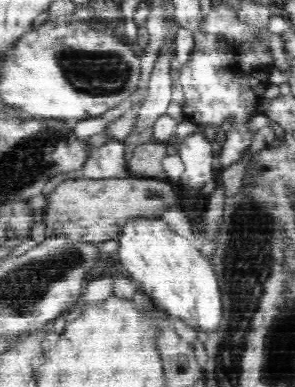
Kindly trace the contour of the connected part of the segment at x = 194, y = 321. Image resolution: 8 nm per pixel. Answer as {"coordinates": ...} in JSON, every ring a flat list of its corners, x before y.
{"coordinates":[[160,218,152,219,152,221,149,221,148,219,136,219,135,222,128,223,127,226,123,227,123,233,120,234,118,241,119,248,117,249,117,252,119,253,119,261,123,267,128,270,128,273,133,277,134,280,140,282,141,288,146,294,158,299,160,306,168,313,168,315,171,314,179,317,179,319,182,319,184,323,190,325,190,327,194,327,197,332,205,331,207,334,209,334,219,329,221,323,223,322,224,315,223,299,221,298,221,292,219,289,219,280,216,277,214,266,212,266,210,260,208,260,208,258,206,258,206,256,204,256,200,250,194,248,194,246,190,244,190,240,184,236,174,233,174,230,170,230,169,226]]}

